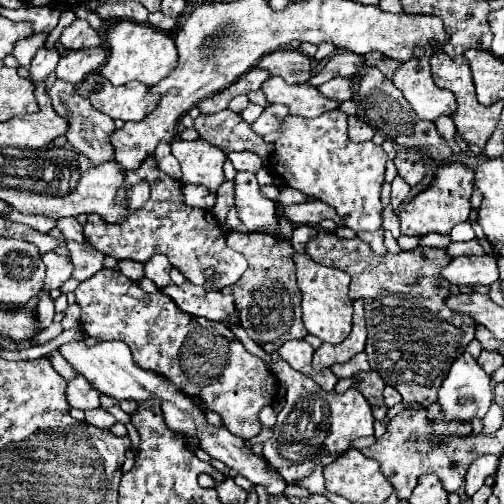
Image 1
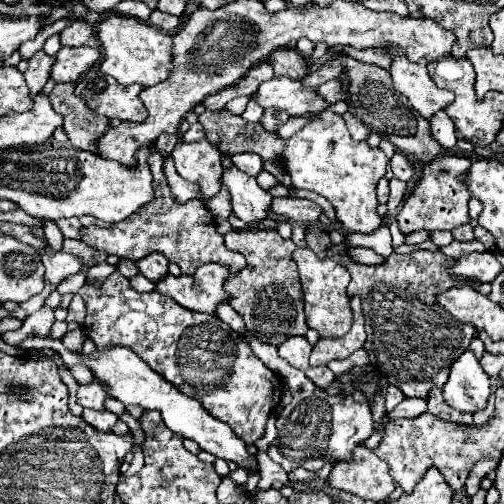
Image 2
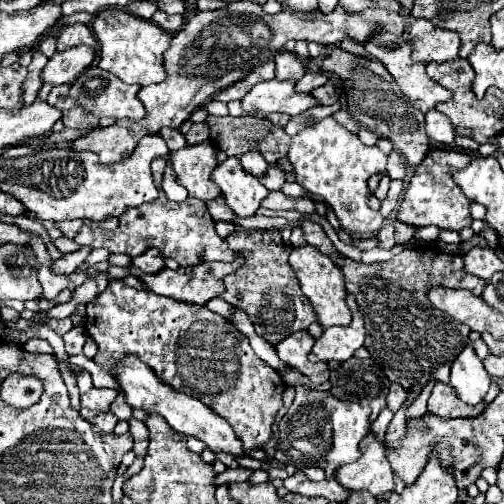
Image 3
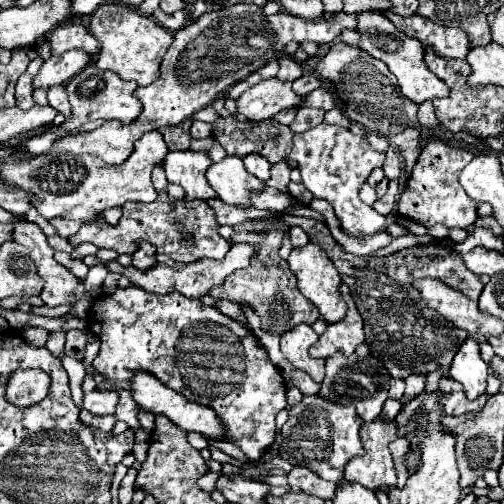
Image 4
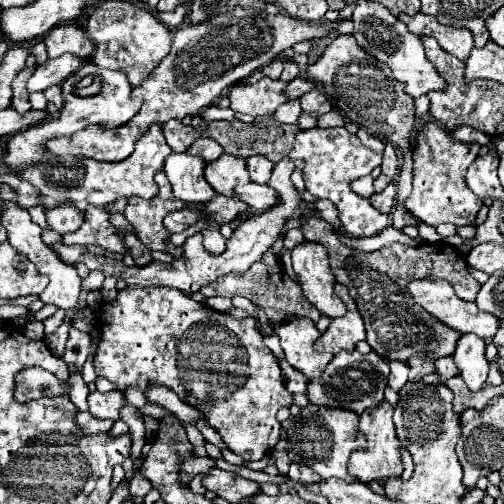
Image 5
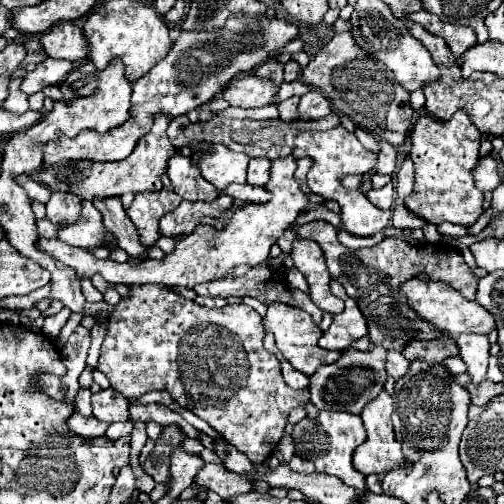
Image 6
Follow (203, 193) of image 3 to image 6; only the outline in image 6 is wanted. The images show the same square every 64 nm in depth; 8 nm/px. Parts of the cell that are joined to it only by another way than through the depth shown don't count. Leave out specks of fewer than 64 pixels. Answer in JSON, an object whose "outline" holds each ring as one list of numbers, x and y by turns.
{"outline":[[182,154,172,156,168,162,168,178,174,186,174,192,188,202,216,200,220,194,216,188,212,188,210,182,200,176,200,170,190,164,190,158]]}

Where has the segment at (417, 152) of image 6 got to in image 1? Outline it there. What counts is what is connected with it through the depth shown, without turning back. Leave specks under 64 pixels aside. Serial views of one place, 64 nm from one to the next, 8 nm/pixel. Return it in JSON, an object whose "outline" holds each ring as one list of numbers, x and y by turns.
{"outline":[[450,162,442,164,436,170,436,176,432,184,418,192,404,208,400,208,400,232,406,236,414,234,430,234,430,232,440,232,440,234,450,234,450,230,468,220,470,214,470,196,472,196,472,168,460,162]]}

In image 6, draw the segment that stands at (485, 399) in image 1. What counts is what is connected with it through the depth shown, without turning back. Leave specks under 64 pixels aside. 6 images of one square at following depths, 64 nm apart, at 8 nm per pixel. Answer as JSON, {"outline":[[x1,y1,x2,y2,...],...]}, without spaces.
{"outline":[[458,336,456,338,458,348,460,348,460,358,468,366,468,374,476,384,486,378,486,368,488,368,488,356,490,356,490,342,488,336]]}

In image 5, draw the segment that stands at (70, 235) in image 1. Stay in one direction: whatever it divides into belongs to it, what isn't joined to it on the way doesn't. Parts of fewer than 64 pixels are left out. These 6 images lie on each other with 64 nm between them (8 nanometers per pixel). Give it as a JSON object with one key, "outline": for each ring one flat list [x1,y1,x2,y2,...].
{"outline":[[70,202,66,204,60,204,60,206,54,206,52,210,46,212,46,218,48,218,48,224,52,230,56,230,58,234,64,234,64,232,72,232,74,228,78,228,84,218,82,214,78,212,78,208]]}

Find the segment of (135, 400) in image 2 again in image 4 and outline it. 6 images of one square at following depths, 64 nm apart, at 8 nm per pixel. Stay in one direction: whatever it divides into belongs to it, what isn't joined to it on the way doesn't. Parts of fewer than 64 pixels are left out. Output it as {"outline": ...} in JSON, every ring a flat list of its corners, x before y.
{"outline":[[136,372,136,376,130,380,132,382,132,398,136,400,136,404,152,414,164,414,168,416,174,424,178,424,180,428,188,430,188,432,200,432,206,438,224,438,224,426,220,424,220,420,216,418,216,414,212,412,212,408,200,406,196,402,186,400,182,394,174,392,172,388,168,388,166,384,162,384,160,380,156,380,152,374,148,372]]}

